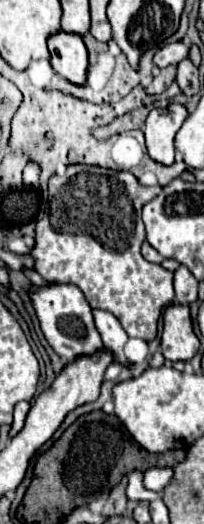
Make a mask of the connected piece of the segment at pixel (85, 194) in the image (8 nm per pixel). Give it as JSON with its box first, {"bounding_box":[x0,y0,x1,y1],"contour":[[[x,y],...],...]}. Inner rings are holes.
{"bounding_box":[29,165,175,341],"contour":[[[69,165],[65,175],[53,175],[49,179],[49,209],[45,217],[37,221],[35,245],[29,251],[35,261],[35,271],[45,281],[75,283],[91,307],[113,313],[129,337],[145,341],[151,341],[157,335],[161,311],[173,303],[175,297],[173,273],[157,263],[145,261],[141,255],[141,243],[145,239],[141,209],[157,193],[161,193],[161,187],[145,187],[137,183],[137,177],[129,171],[113,171],[97,165]]]}

